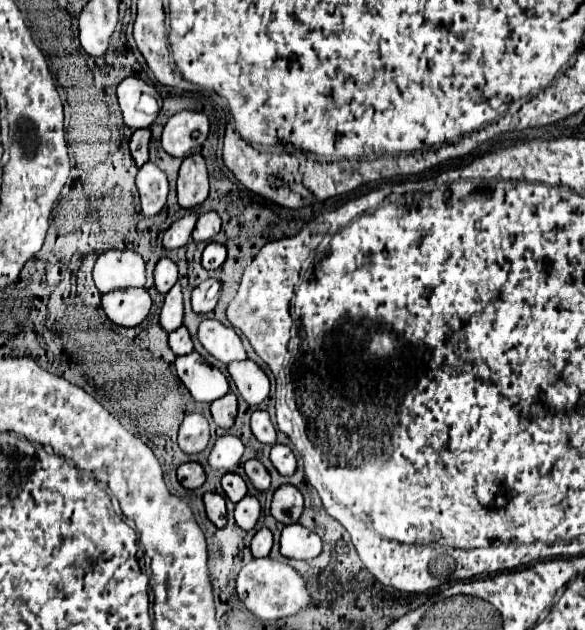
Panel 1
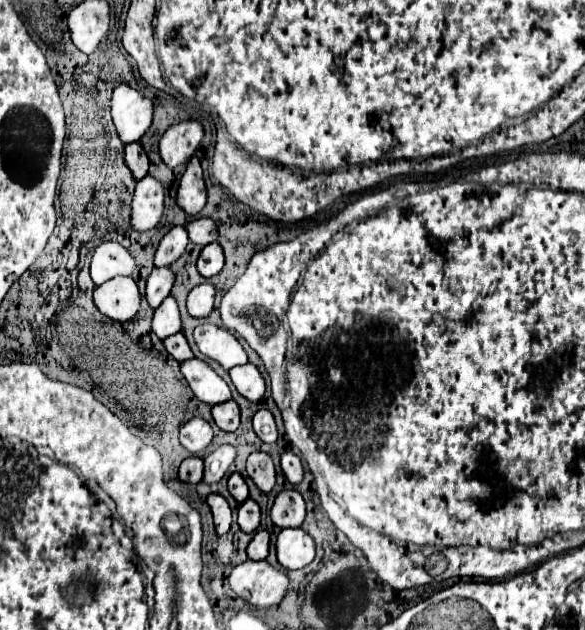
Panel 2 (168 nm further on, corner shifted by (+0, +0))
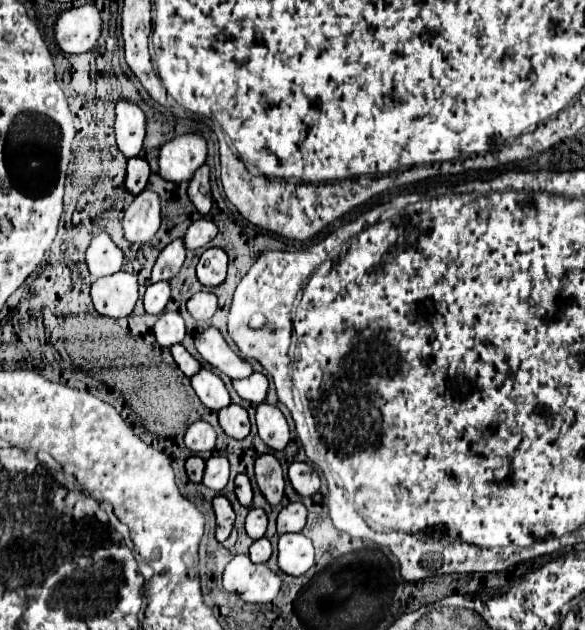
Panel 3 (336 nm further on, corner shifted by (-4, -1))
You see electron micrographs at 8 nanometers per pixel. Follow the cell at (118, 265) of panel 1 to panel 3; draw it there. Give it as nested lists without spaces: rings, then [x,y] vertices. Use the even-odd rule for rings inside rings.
[[[99,234],[93,238],[91,246],[87,248],[87,266],[93,278],[103,278],[119,272],[123,268],[125,256],[119,246],[107,236]]]

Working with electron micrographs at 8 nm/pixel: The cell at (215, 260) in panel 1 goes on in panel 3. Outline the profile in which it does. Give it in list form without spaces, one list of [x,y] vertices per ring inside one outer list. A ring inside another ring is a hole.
[[[209,248],[201,254],[197,264],[197,278],[205,286],[223,284],[227,274],[227,254],[221,248]]]

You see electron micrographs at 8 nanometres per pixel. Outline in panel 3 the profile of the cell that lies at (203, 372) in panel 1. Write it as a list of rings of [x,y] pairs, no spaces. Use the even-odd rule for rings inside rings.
[[[201,368],[191,378],[191,386],[193,386],[195,394],[199,396],[199,400],[211,410],[221,410],[223,406],[231,404],[231,398],[229,398],[229,392],[227,392],[223,380],[211,370]]]

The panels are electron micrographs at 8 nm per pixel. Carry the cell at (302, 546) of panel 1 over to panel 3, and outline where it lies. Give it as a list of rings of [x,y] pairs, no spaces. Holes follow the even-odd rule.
[[[283,534],[279,538],[279,568],[285,574],[301,576],[313,566],[313,544],[303,534]]]

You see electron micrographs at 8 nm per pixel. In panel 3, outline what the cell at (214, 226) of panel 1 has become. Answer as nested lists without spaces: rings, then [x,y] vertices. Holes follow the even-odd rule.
[[[197,220],[189,226],[187,234],[185,234],[185,246],[187,248],[201,248],[201,246],[207,246],[215,236],[217,236],[217,226],[211,222],[211,220]]]

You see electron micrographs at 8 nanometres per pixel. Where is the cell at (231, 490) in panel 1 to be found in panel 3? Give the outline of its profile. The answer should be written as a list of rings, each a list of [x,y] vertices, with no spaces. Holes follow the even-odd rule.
[[[237,474],[237,478],[235,478],[235,494],[237,494],[237,500],[243,506],[249,506],[251,504],[253,492],[251,492],[251,482],[249,482],[247,474]]]

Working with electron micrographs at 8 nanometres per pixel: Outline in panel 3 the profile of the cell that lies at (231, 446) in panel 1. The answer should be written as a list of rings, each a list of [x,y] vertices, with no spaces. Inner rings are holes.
[[[211,456],[205,466],[203,484],[211,490],[223,490],[229,480],[229,460],[225,456]]]

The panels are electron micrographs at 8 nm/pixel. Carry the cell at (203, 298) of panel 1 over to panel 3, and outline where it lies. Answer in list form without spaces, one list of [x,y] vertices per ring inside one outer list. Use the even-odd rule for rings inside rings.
[[[197,292],[189,298],[187,310],[195,320],[209,320],[217,310],[217,296],[213,292]]]

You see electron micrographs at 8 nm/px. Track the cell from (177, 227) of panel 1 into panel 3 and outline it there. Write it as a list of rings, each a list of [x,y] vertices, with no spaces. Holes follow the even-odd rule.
[[[179,238],[179,240],[173,240],[171,244],[167,244],[167,246],[161,250],[161,254],[159,254],[159,258],[157,258],[155,266],[153,266],[151,282],[171,280],[171,278],[179,272],[181,264],[183,264],[185,252],[187,252],[187,250],[185,250],[185,244],[183,244],[181,238]]]

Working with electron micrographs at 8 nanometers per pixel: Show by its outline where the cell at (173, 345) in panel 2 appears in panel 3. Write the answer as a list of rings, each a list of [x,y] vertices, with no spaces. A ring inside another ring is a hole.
[[[175,344],[175,346],[171,346],[171,354],[173,354],[173,358],[175,358],[175,362],[177,362],[177,366],[181,368],[181,372],[185,374],[185,376],[193,376],[195,372],[199,372],[201,370],[201,364],[181,346],[181,344]]]

